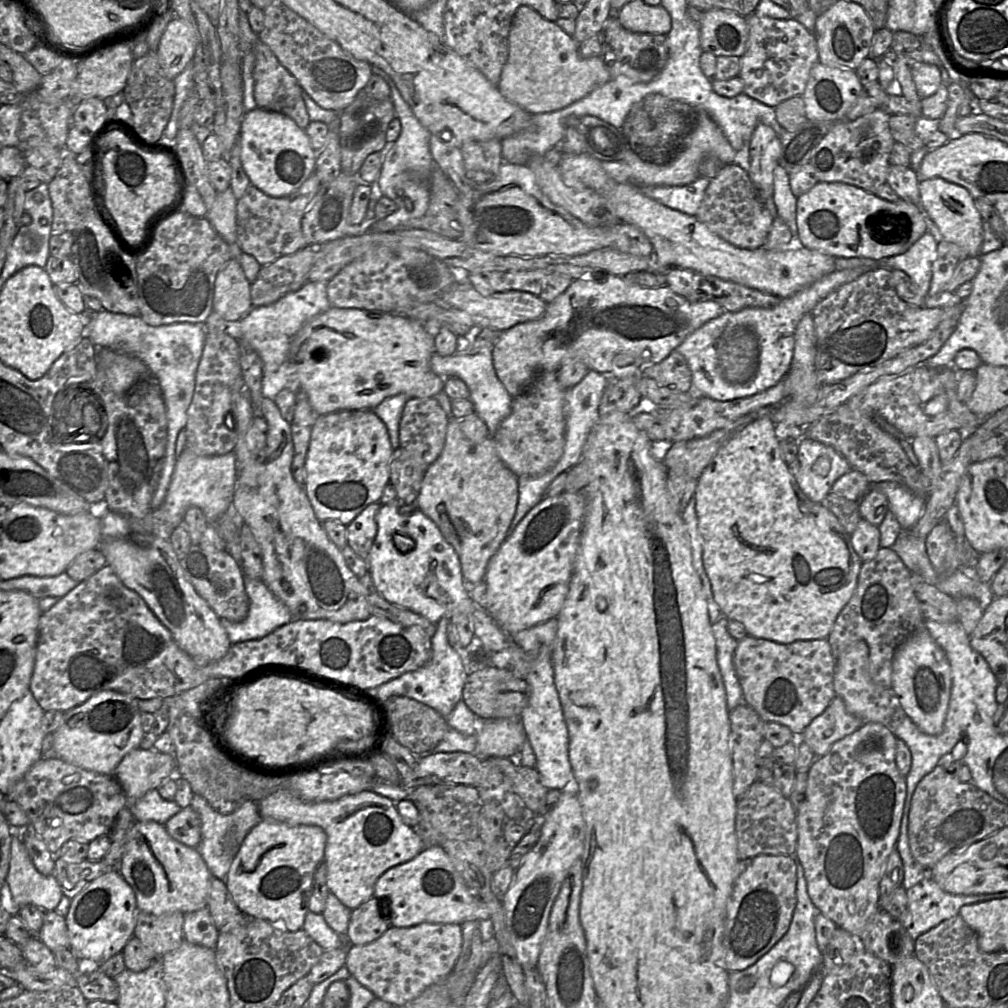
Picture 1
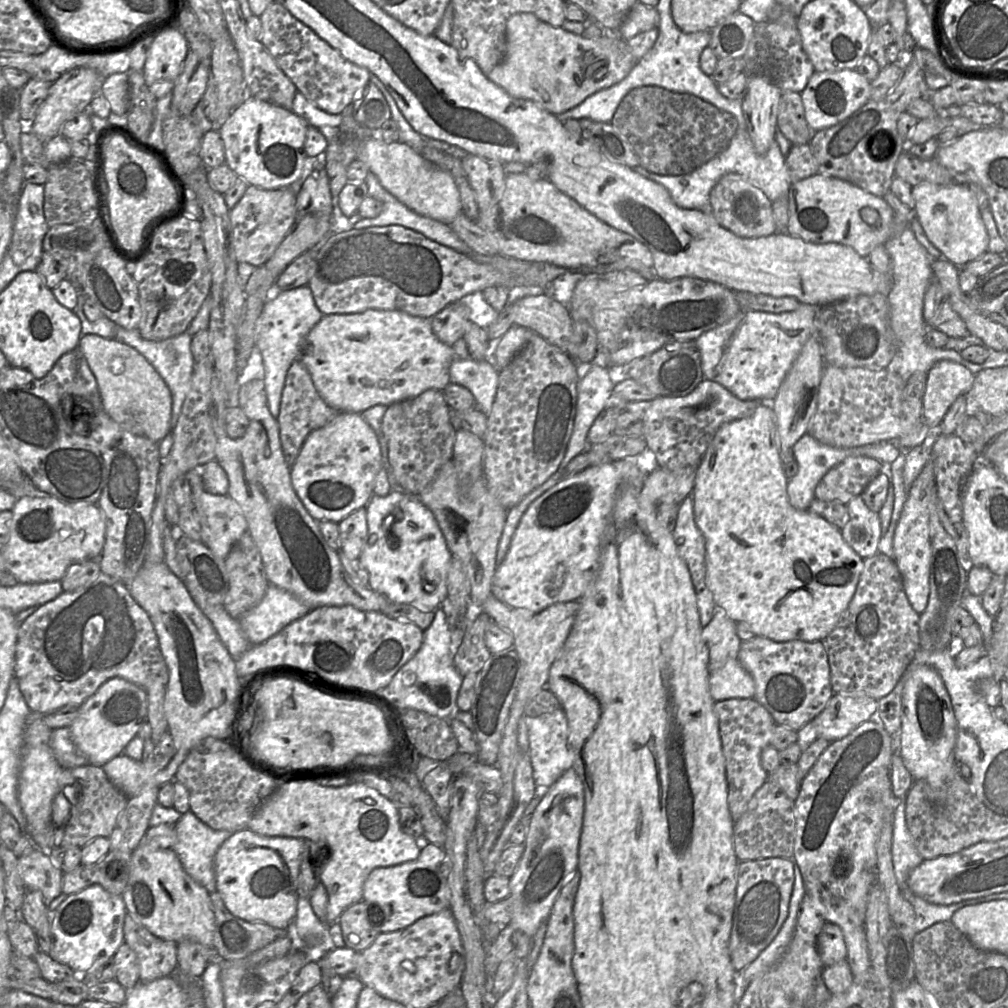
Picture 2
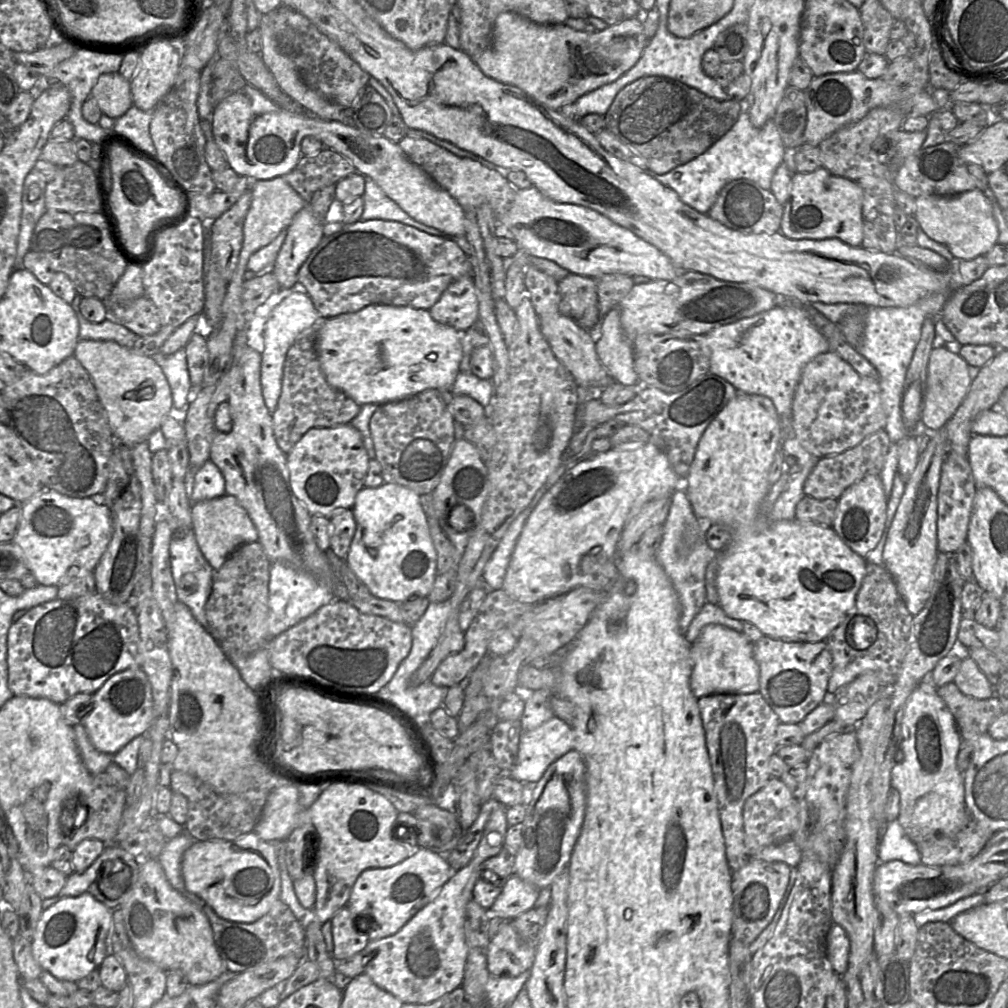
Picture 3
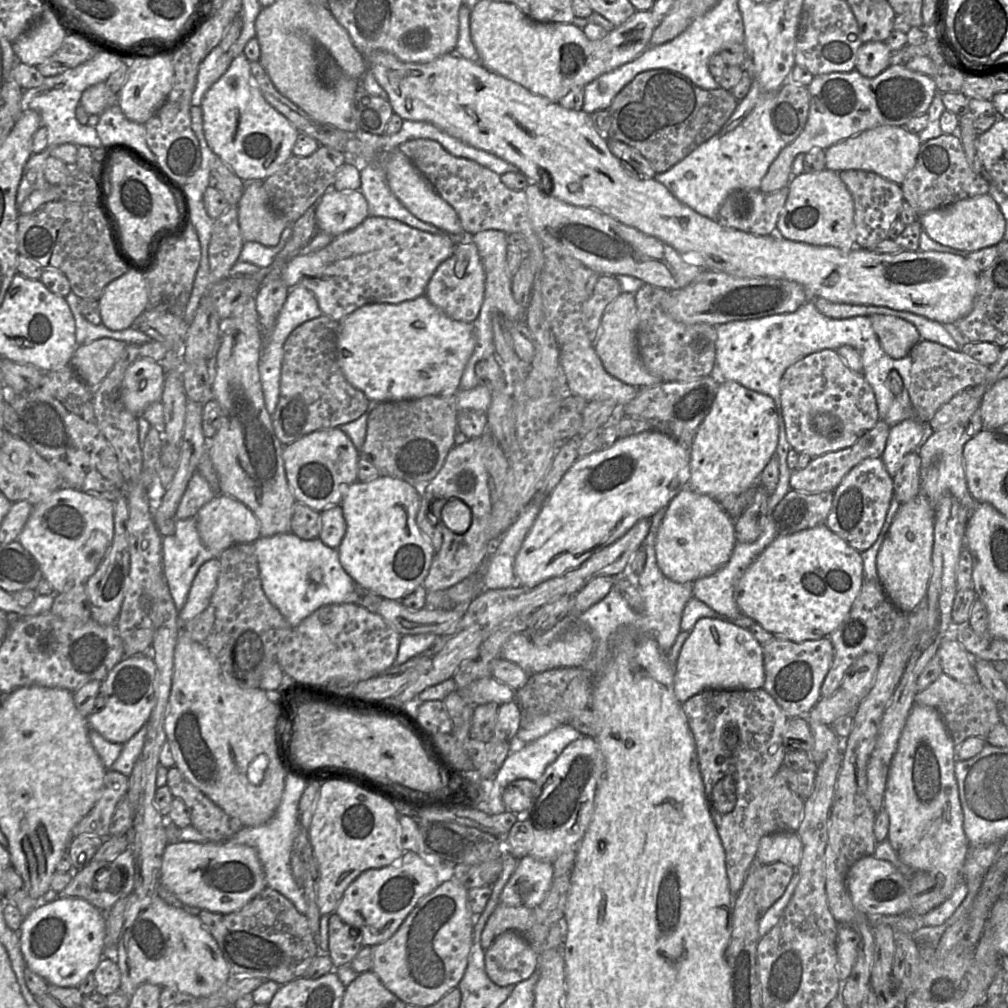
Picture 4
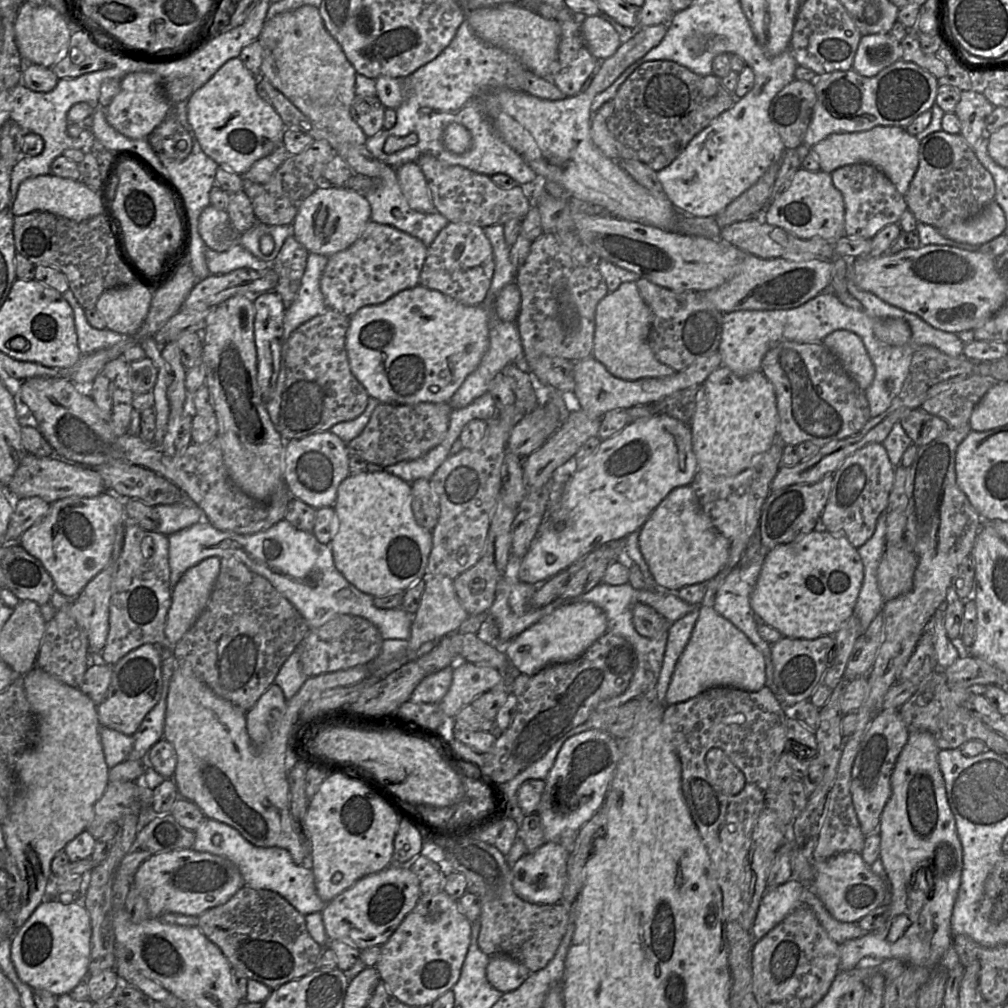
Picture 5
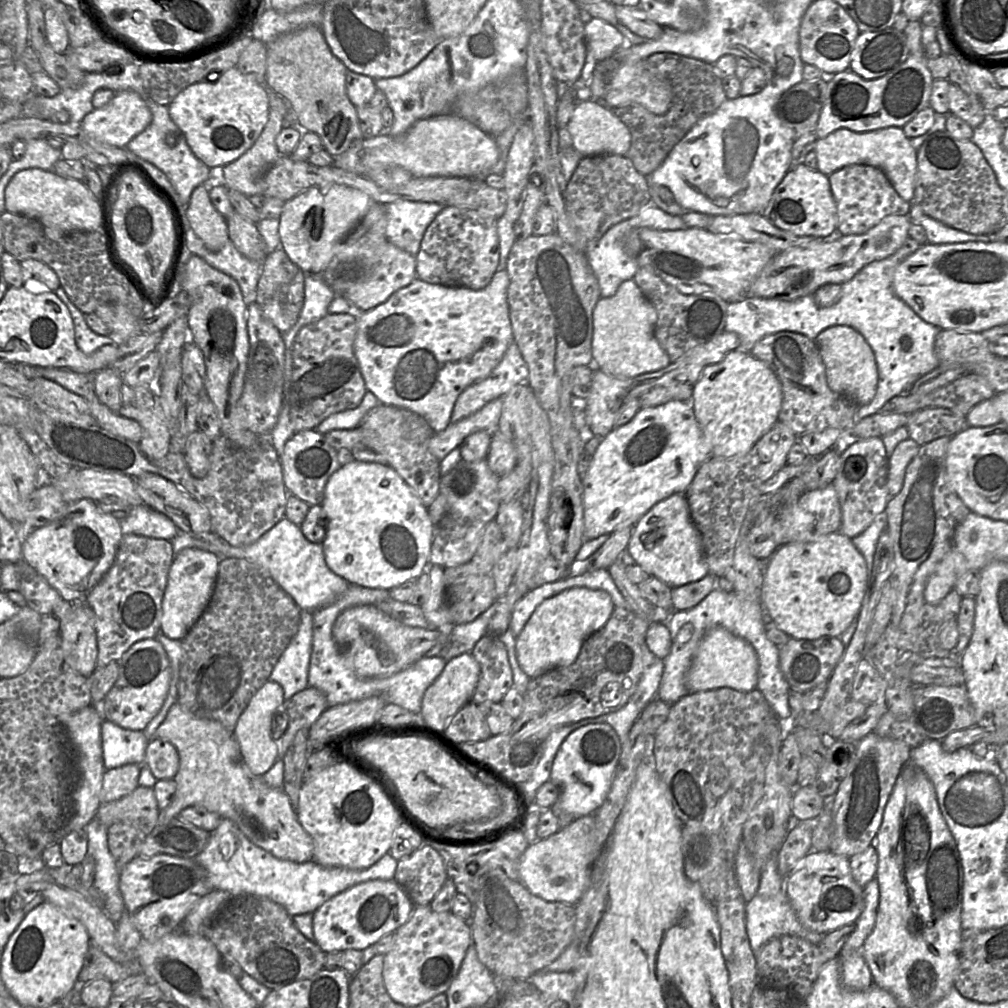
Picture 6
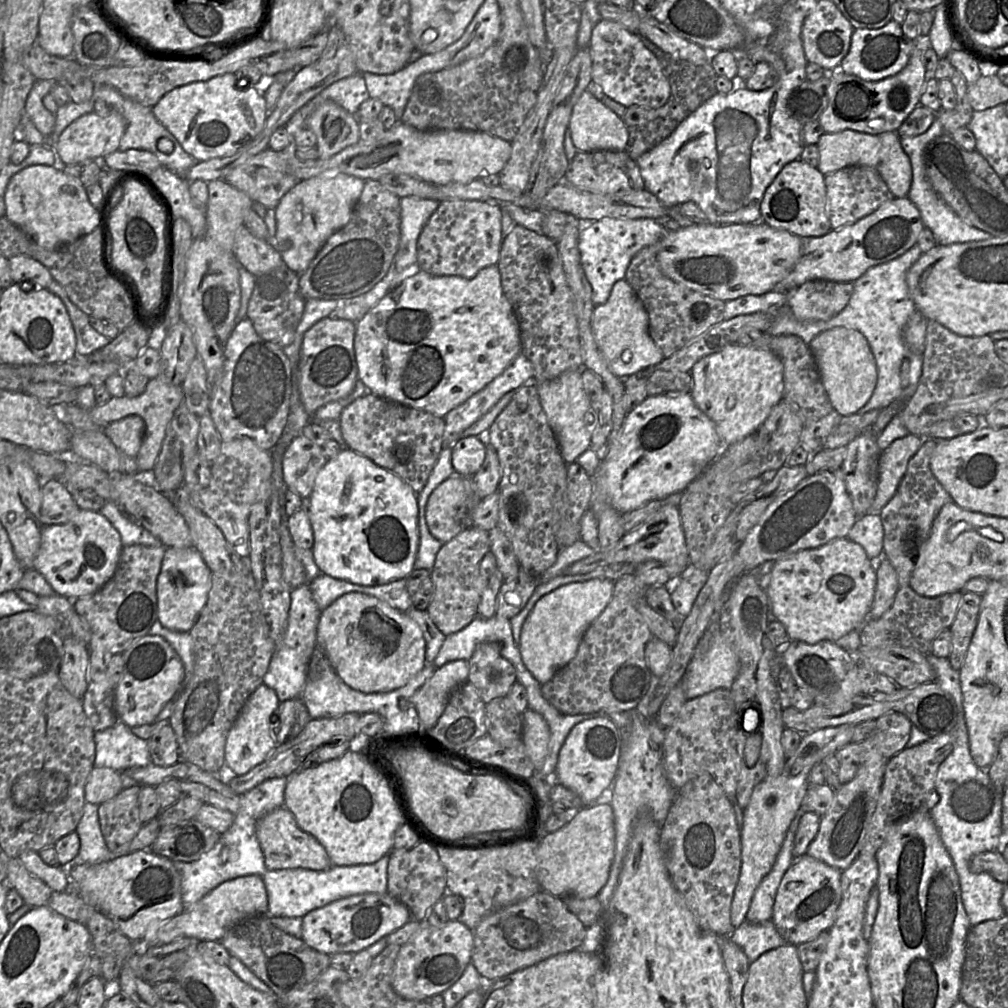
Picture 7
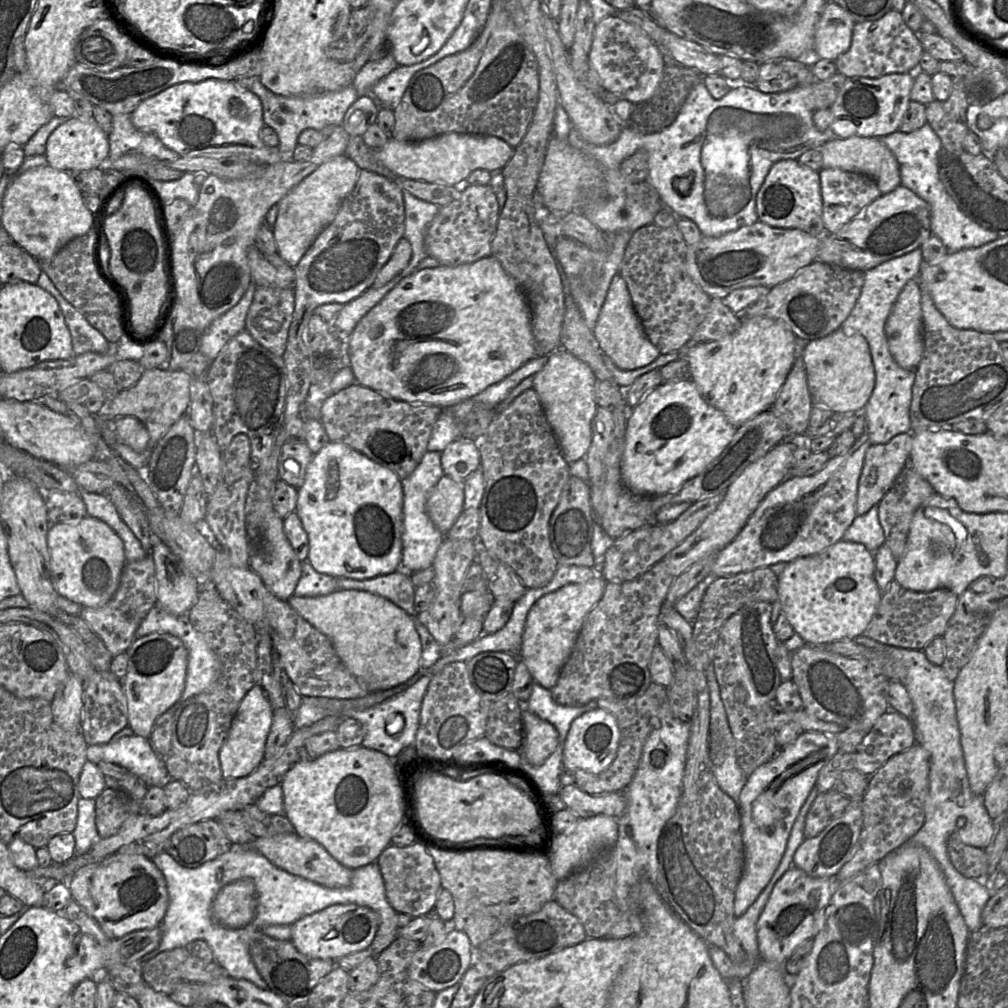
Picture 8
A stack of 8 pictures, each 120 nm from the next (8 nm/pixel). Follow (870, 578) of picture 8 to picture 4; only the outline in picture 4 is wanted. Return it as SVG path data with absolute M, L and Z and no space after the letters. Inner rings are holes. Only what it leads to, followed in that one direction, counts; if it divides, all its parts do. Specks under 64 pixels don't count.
M825 525L790 535L776 536L739 575L735 601L741 614L752 618L765 630L792 642L828 637L845 619L864 580L860 552Z

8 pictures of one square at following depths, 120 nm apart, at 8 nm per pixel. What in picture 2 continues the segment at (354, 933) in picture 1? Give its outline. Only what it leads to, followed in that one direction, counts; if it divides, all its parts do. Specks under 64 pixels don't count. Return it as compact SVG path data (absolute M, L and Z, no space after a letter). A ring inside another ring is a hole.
M360 901L342 912L337 922L341 927L346 948L361 952L374 942L380 934L378 925L382 919L375 910L380 912L375 904Z

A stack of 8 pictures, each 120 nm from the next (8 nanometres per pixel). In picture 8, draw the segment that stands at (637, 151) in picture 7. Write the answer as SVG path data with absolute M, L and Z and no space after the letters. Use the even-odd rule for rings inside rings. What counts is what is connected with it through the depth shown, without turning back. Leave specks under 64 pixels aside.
M666 64L662 79L653 96L640 104L636 104L627 124L633 131L640 134L653 134L670 126L677 118L685 100L692 88L703 81L703 77L697 70L687 68L681 64Z

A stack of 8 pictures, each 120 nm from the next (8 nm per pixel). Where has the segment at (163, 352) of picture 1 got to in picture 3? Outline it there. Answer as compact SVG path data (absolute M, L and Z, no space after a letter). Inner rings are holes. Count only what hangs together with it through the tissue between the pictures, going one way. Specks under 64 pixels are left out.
M185 347L174 354L164 355L160 352L151 356L162 369L172 395L172 405L182 410L189 401L189 392L192 391L190 376L187 367Z

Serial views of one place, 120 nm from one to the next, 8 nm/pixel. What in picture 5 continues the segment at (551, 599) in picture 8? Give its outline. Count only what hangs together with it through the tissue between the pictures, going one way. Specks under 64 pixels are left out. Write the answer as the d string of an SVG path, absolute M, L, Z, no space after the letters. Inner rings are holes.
M563 602L509 642L498 642L497 645L502 647L516 673L532 676L549 665L575 661L606 632L607 618L600 608L589 602Z

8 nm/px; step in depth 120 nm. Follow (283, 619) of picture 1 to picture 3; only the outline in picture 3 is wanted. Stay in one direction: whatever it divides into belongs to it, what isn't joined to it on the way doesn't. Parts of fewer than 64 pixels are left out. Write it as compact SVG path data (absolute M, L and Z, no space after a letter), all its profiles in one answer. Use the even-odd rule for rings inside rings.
M274 562L270 565L268 584L268 606L270 638L275 638L282 632L313 615L324 605L334 600L336 596L331 589L319 583L310 574L291 568L282 563Z

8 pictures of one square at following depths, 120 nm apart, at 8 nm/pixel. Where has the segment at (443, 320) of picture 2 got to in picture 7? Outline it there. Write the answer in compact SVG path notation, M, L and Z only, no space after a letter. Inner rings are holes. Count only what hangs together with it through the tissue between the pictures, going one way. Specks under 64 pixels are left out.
M445 200L423 227L417 243L417 264L434 276L474 278L485 267L496 265L502 245L501 207L477 200Z

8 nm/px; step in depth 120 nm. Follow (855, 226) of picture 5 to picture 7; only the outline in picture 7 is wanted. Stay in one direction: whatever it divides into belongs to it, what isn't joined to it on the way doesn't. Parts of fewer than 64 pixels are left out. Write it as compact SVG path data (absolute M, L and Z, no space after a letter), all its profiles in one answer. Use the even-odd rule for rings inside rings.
M848 166L825 175L827 214L832 229L852 224L874 212L883 203L896 198L880 173L869 166Z

